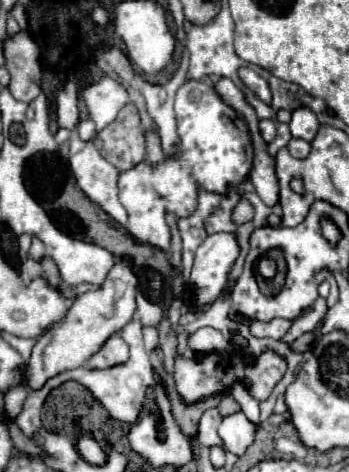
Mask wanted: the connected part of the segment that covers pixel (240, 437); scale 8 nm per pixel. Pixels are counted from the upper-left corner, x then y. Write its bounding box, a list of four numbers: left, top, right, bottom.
[218,412,256,456]

